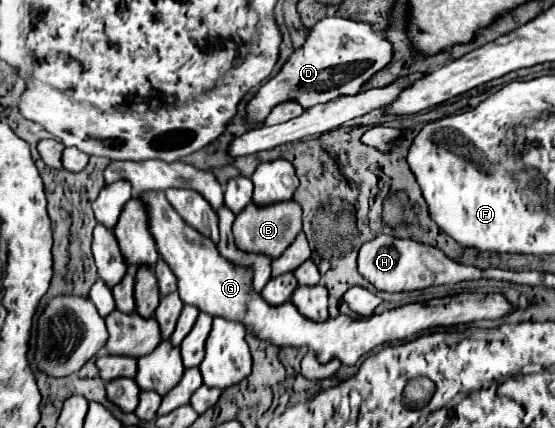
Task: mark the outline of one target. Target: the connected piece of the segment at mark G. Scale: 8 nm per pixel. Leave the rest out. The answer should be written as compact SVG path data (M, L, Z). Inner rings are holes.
M147 191L141 193L141 199L149 207L149 227L155 237L155 245L159 255L169 263L175 277L179 279L179 295L185 305L199 307L199 311L209 313L211 317L221 315L223 319L233 319L251 329L257 339L269 341L277 347L307 347L317 355L319 363L329 363L331 359L339 359L343 365L353 367L363 355L373 351L377 345L411 339L421 331L435 327L449 327L459 323L473 323L483 319L497 319L511 311L511 305L503 295L479 295L479 293L461 293L443 299L431 299L423 303L411 303L405 307L397 307L385 311L381 315L371 315L369 319L351 319L347 315L339 315L335 319L327 319L323 323L313 323L311 319L301 317L297 307L291 301L281 305L269 305L253 289L253 267L235 265L225 259L217 251L217 243L205 239L197 229L189 227L177 211L169 205L163 193Z

